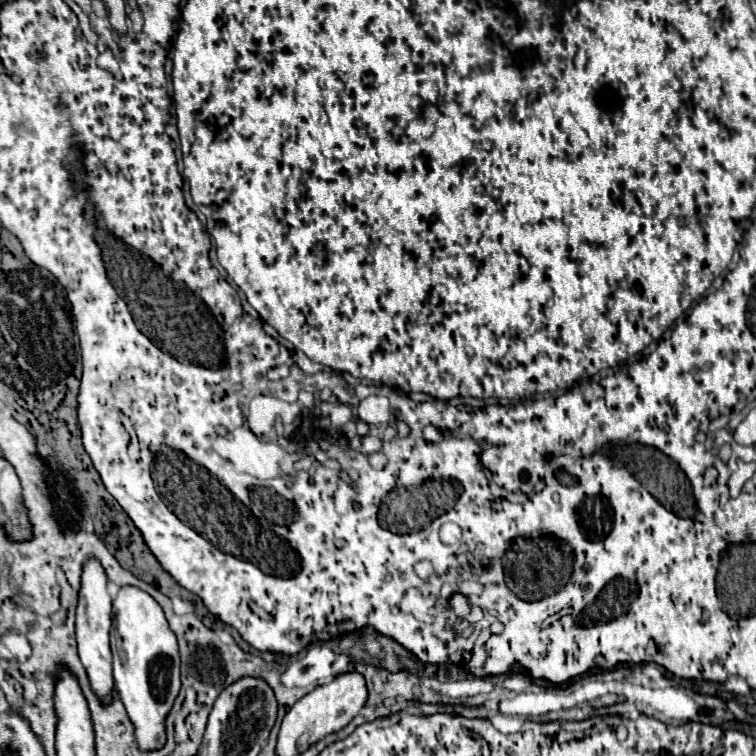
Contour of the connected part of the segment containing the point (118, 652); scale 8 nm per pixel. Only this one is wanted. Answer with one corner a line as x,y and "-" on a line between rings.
125,586
113,600
113,676
115,690
123,702
135,730
135,742
141,752
161,750
167,742
165,718
181,688
179,648
161,606
143,590

